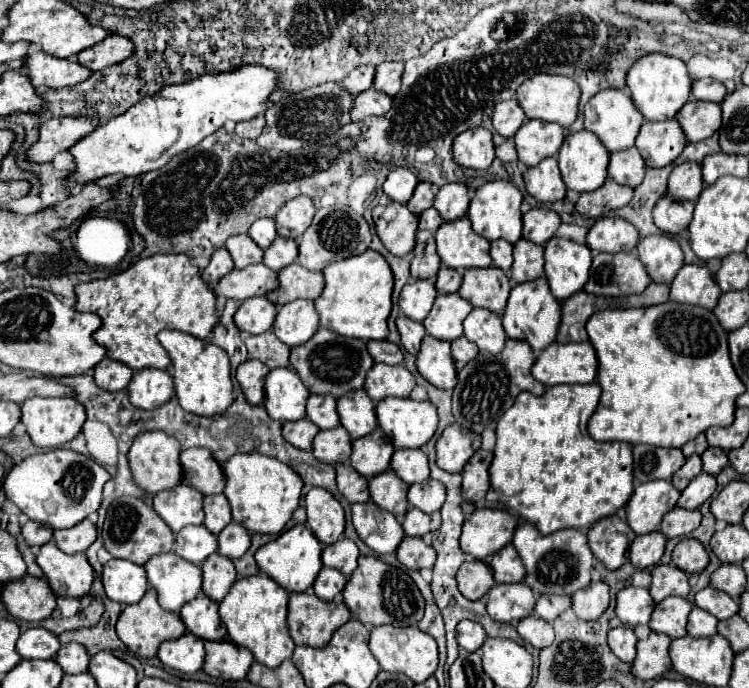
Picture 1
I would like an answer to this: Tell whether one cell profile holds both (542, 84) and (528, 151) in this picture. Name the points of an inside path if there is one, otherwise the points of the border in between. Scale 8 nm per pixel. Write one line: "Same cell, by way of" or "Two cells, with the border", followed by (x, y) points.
Two cells, with the border (526, 120), (538, 119), (541, 121), (558, 123), (559, 125), (561, 125), (561, 127), (564, 127), (565, 131), (567, 131)

